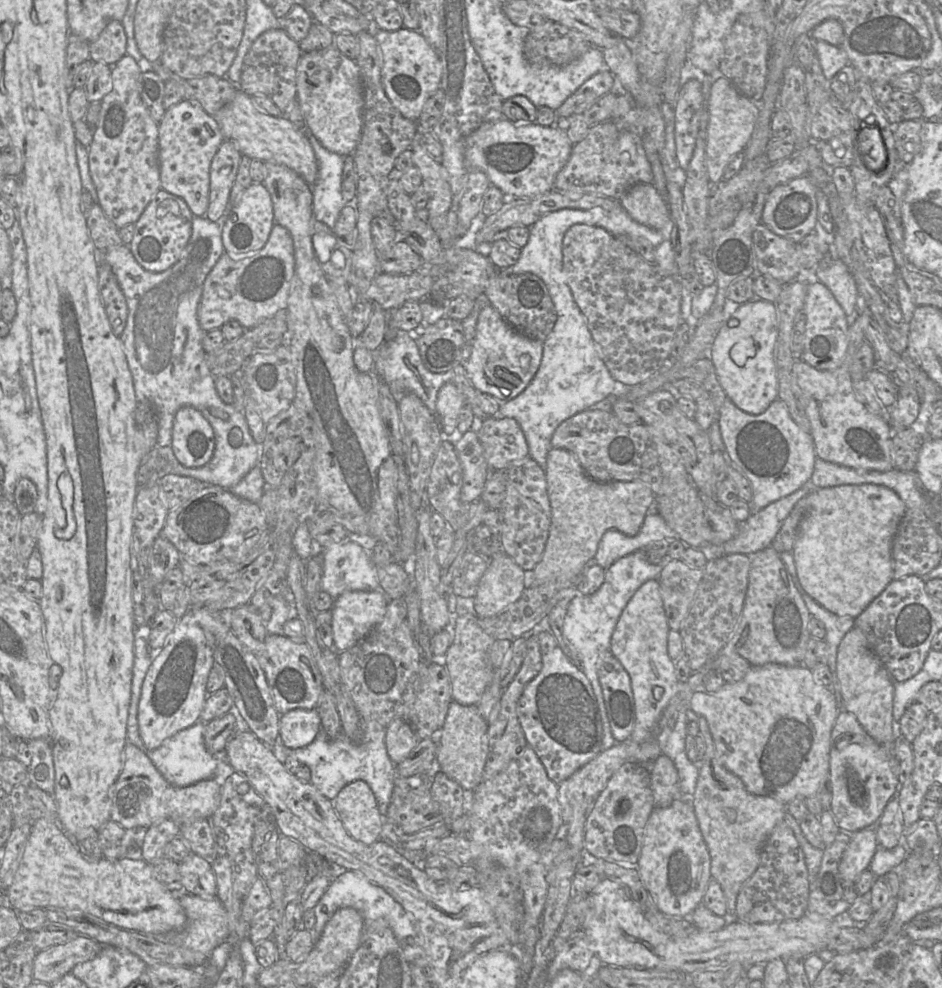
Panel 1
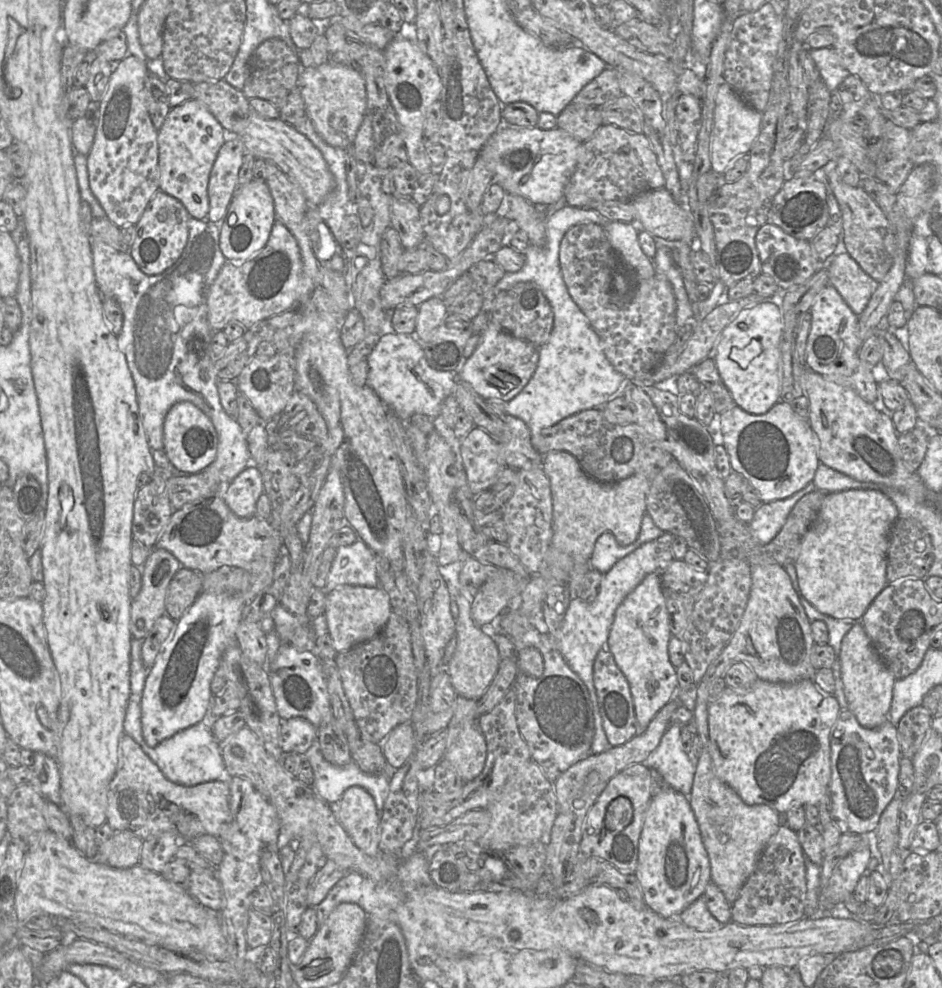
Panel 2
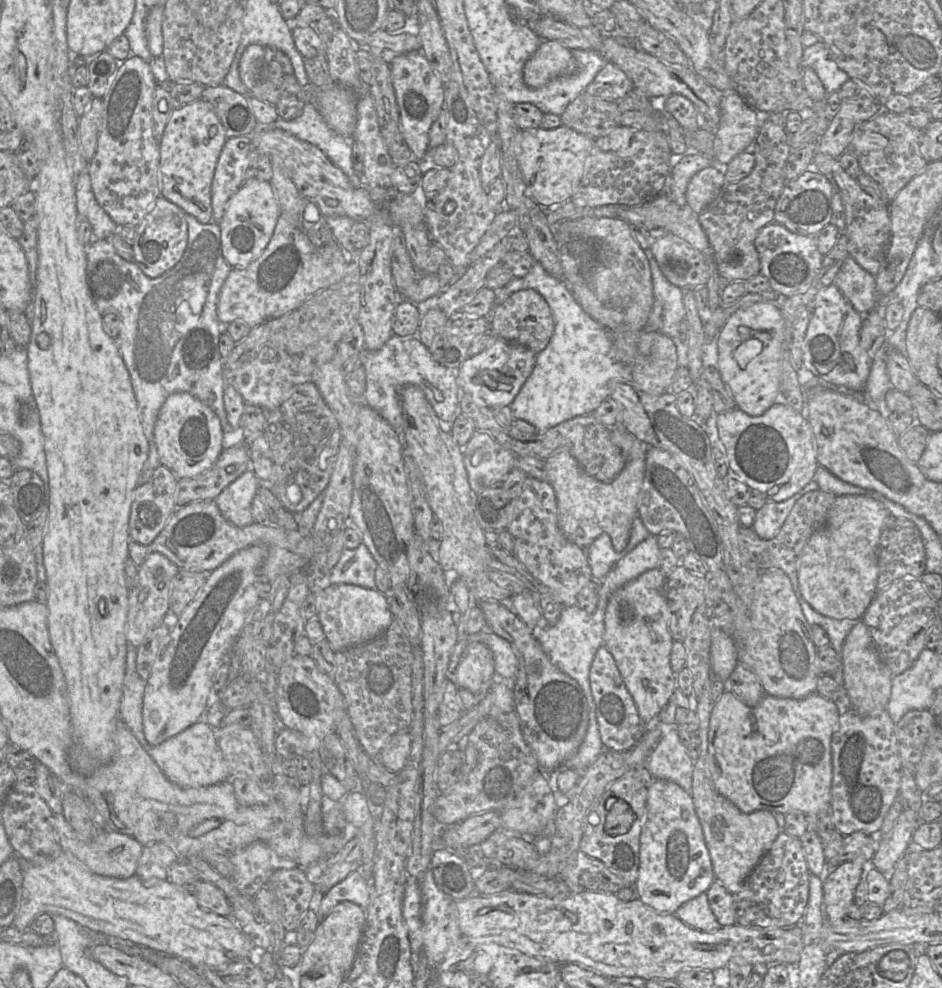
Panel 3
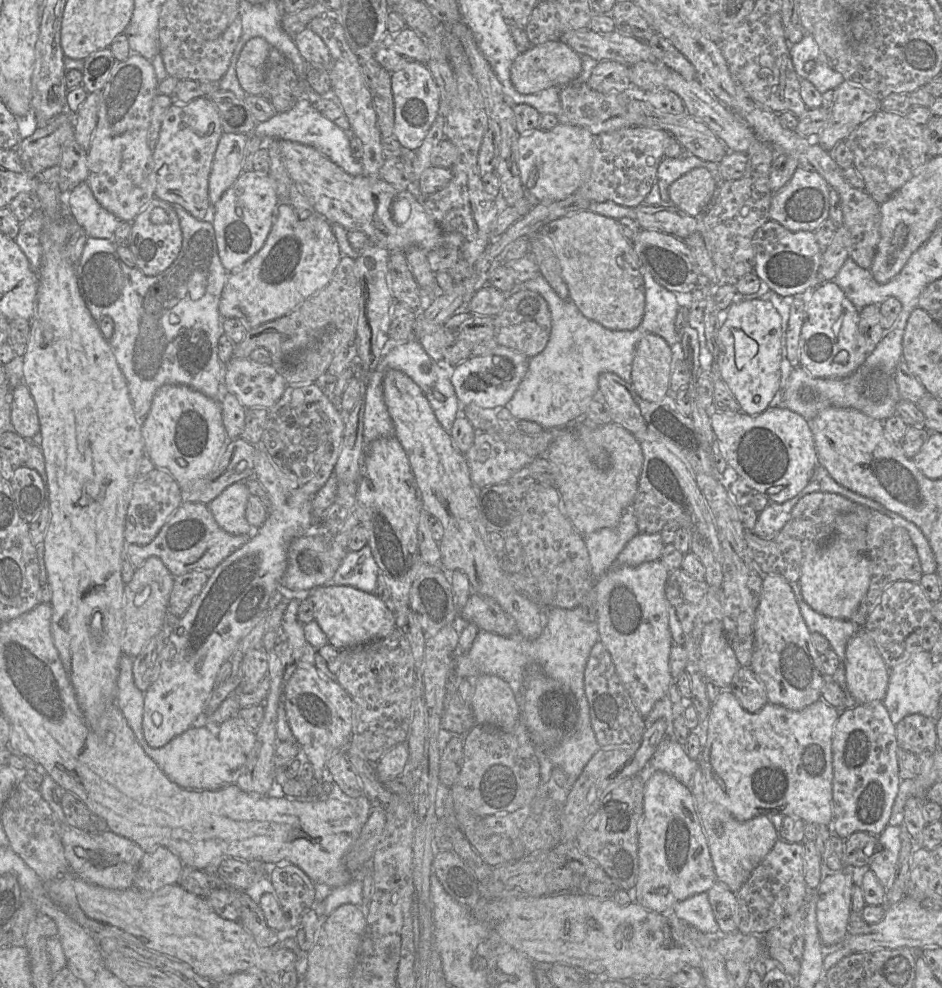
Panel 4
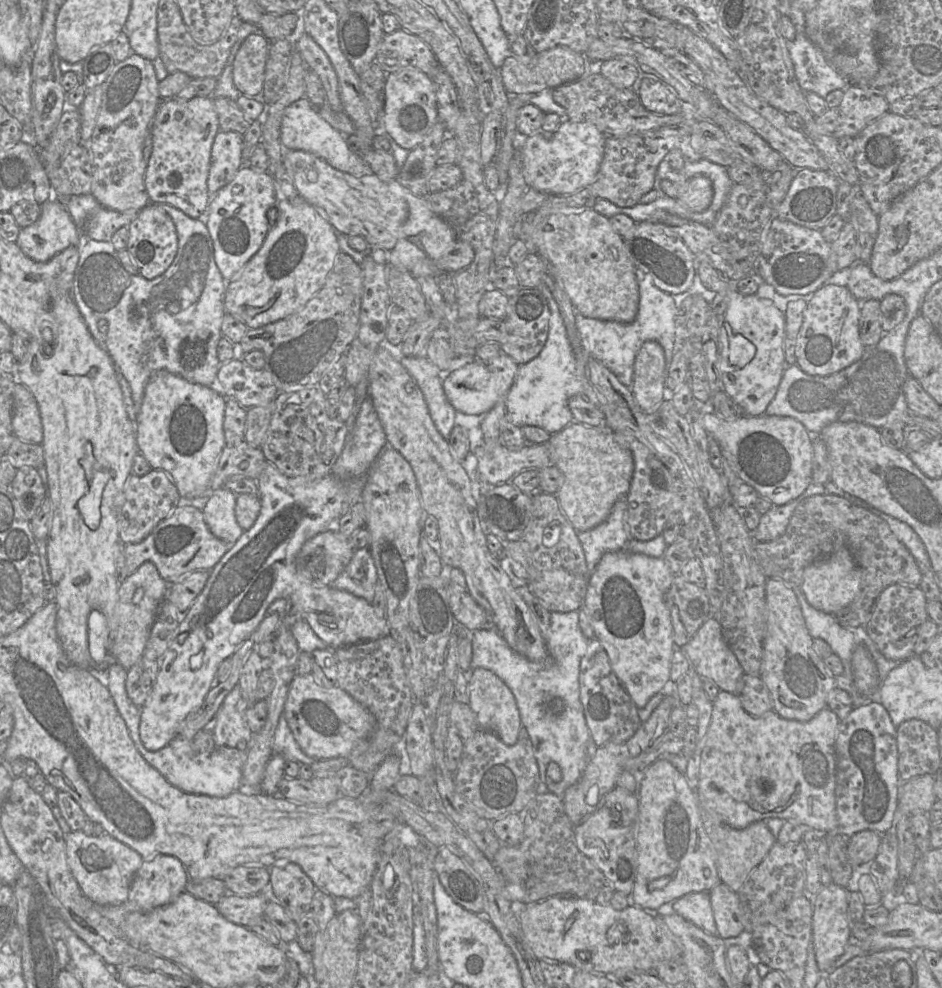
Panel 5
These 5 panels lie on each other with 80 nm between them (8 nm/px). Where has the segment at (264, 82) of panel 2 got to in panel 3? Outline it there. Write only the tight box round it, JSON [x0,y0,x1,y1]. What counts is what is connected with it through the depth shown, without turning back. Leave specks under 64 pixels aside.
[249,46,294,105]

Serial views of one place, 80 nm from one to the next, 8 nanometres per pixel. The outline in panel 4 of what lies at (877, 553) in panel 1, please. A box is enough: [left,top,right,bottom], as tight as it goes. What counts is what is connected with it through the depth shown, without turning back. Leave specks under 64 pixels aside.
[799,512,870,620]

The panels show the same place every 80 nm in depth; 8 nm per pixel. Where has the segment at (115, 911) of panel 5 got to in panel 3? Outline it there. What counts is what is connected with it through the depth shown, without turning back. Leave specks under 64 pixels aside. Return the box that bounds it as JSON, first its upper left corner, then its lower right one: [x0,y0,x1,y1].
[135,842,179,880]

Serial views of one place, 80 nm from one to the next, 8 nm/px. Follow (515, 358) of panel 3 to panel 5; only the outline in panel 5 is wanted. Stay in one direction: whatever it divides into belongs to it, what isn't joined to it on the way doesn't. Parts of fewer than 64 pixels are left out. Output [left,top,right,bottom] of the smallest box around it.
[443,352,519,417]

